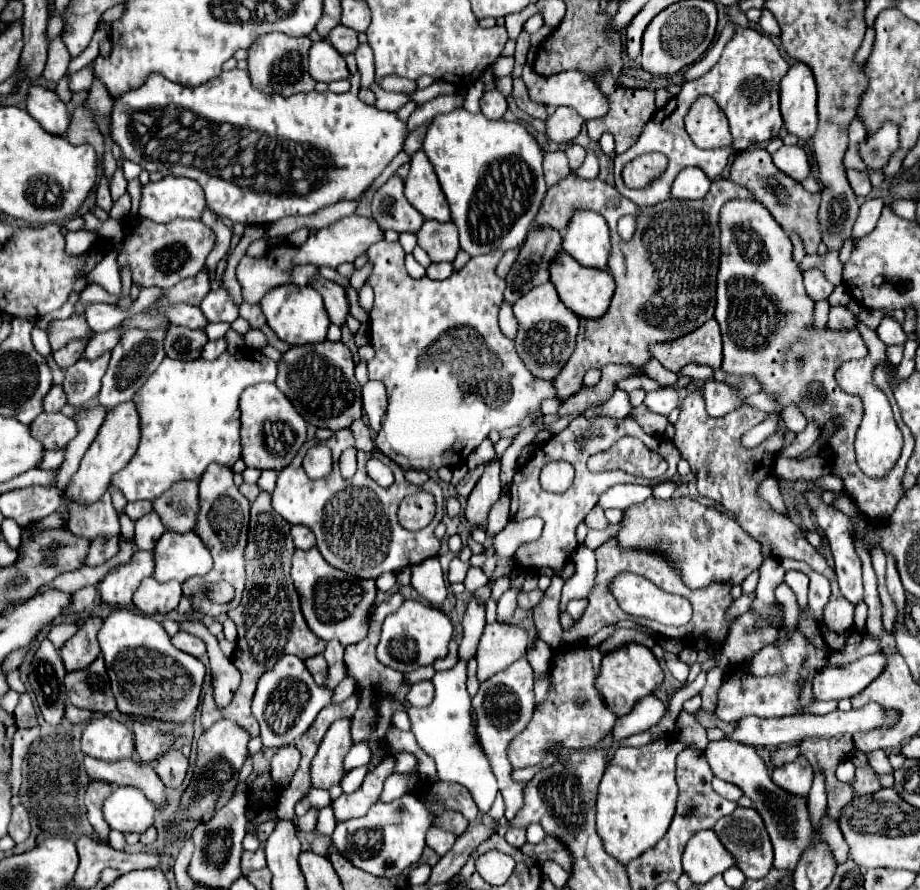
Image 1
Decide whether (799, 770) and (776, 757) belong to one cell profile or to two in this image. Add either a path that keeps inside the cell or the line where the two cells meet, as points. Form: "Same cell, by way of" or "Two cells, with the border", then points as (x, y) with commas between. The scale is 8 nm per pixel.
Two cells, with the border (773, 769), (782, 766), (784, 763), (792, 762), (793, 760), (795, 760), (795, 758), (798, 758), (800, 755)

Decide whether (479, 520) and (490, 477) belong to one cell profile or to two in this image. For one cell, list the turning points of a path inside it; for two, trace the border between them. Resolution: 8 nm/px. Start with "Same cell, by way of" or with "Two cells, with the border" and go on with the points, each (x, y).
Same cell, by way of (486, 499)

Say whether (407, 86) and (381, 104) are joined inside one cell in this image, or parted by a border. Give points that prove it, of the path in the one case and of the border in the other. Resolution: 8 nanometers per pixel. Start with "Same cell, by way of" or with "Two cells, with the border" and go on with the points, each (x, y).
Two cells, with the border (378, 83), (381, 86), (381, 88), (383, 88), (383, 90), (396, 93), (405, 93), (406, 95), (410, 96)

